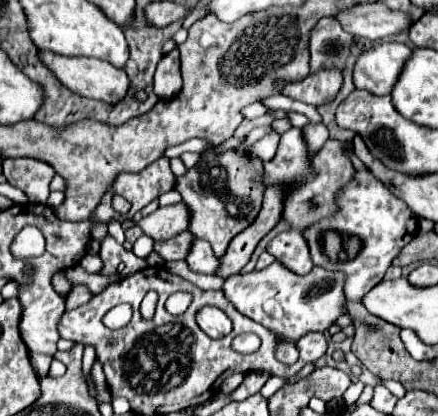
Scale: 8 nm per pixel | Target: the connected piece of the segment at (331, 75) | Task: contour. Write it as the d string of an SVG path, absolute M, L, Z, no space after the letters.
M319 69L319 73L311 73L303 81L285 83L281 95L317 107L323 105L323 101L333 101L341 89L341 83L343 77L339 69Z

